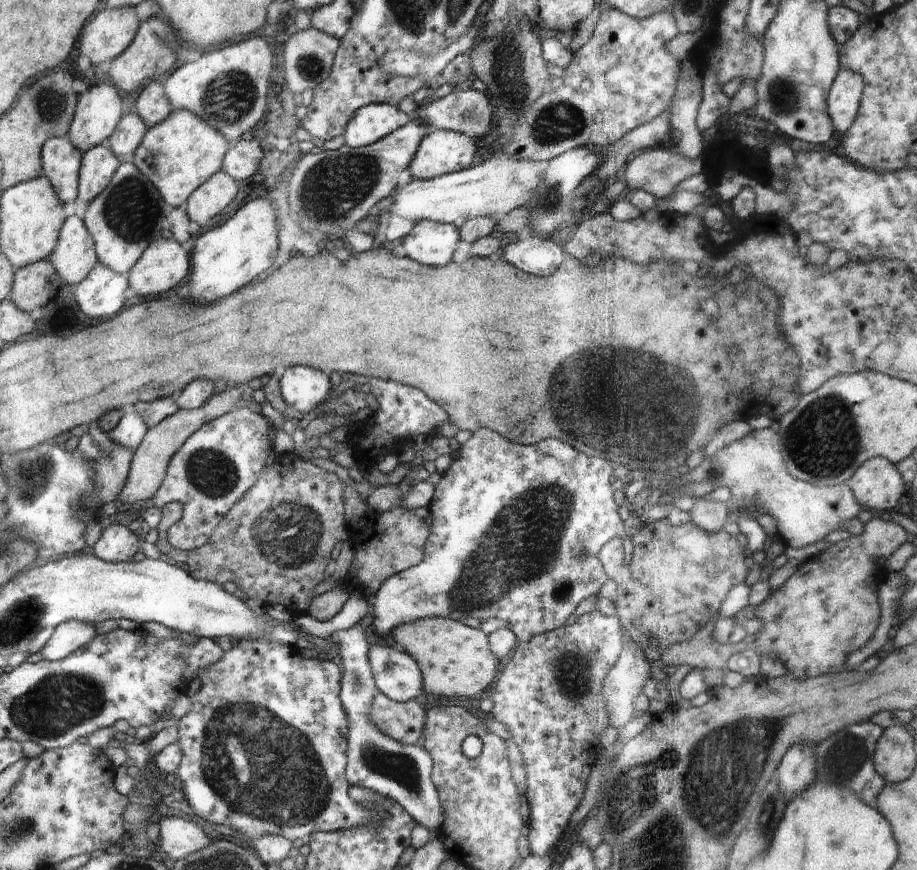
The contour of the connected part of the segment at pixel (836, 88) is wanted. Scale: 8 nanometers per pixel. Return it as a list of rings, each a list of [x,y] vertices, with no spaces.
[[[840,69],[832,83],[827,98],[827,113],[835,128],[835,135],[843,136],[856,118],[863,80],[860,74],[850,69]]]

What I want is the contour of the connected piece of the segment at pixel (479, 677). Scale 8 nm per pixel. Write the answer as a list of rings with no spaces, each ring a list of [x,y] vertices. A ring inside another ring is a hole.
[[[428,617],[396,627],[391,632],[396,648],[404,648],[421,672],[423,690],[436,696],[474,697],[494,684],[499,660],[490,650],[487,634],[446,617]]]

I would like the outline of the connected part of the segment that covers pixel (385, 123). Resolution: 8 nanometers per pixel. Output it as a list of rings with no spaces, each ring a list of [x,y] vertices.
[[[372,103],[355,112],[342,135],[346,145],[367,147],[402,128],[411,119],[396,105]]]

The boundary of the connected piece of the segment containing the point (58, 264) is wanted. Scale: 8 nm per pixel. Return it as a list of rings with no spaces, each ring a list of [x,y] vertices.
[[[70,216],[60,230],[57,247],[48,258],[65,283],[78,284],[99,263],[95,240],[81,217]]]

